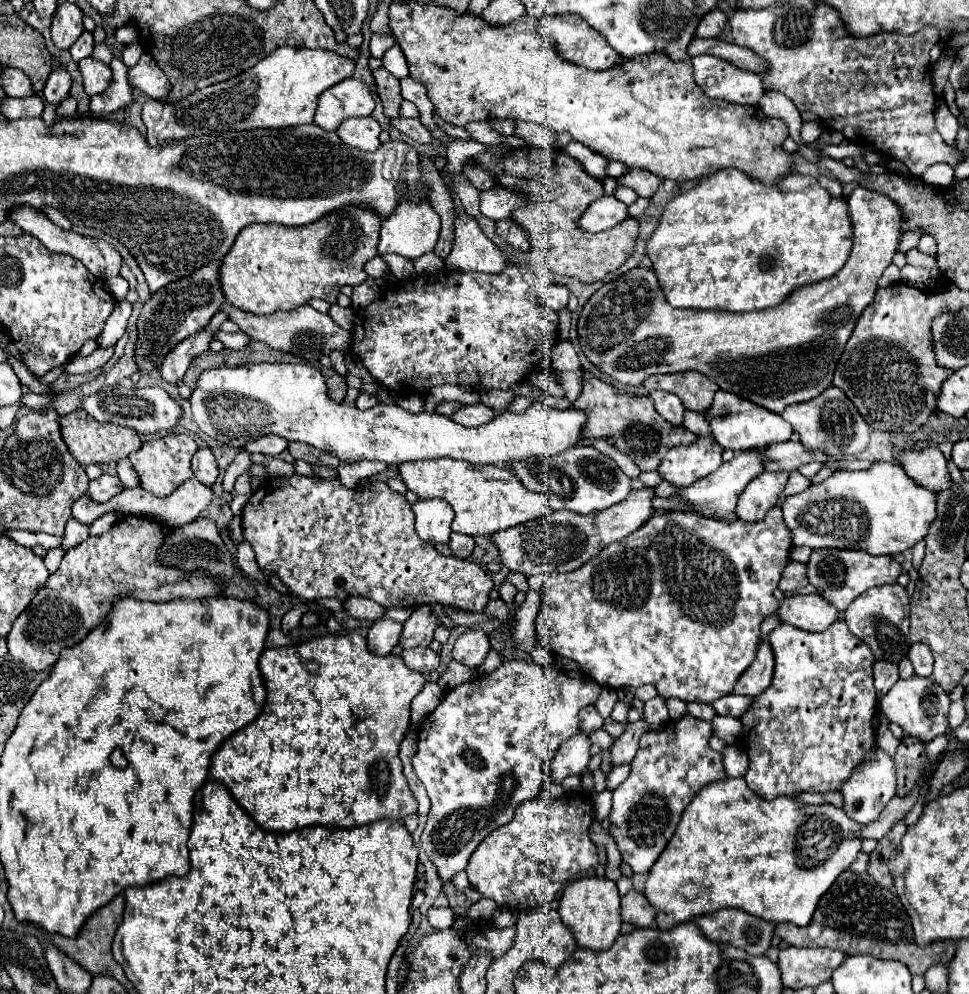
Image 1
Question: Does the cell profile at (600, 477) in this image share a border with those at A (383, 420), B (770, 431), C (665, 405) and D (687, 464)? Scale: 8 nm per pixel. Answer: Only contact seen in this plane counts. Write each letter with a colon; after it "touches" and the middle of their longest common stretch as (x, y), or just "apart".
A: touches (542, 456)
B: apart
C: apart
D: apart

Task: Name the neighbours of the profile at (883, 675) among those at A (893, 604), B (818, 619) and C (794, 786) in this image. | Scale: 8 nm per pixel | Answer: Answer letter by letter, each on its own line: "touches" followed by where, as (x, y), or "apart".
A: touches (887, 660)
B: apart
C: touches (874, 680)

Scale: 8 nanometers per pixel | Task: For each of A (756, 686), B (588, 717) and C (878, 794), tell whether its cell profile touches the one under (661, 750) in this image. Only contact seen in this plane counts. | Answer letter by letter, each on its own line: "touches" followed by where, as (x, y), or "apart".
A: apart
B: apart
C: apart

